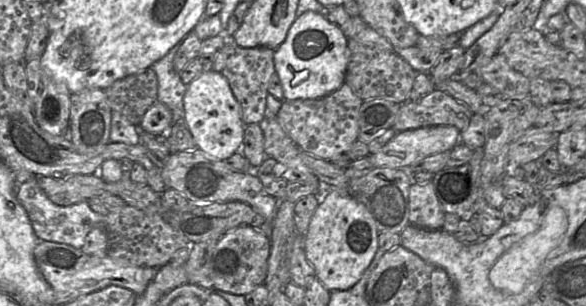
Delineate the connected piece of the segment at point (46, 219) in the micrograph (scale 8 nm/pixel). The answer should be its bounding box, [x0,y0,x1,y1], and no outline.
[17,176,105,249]

